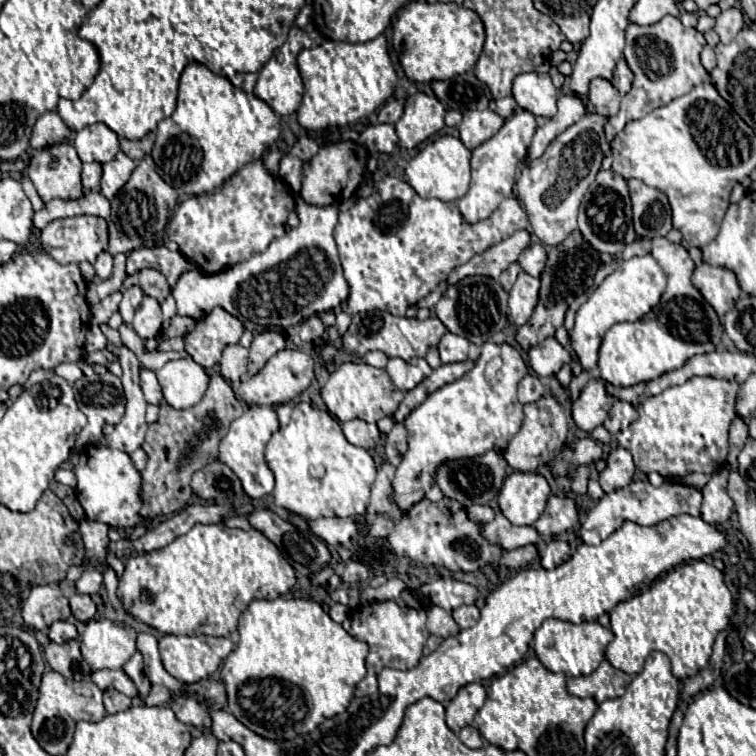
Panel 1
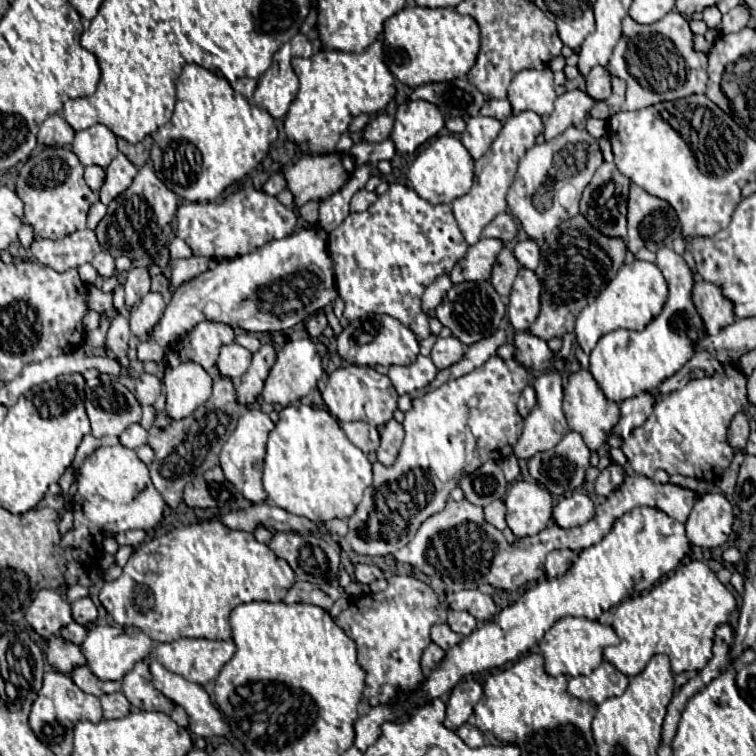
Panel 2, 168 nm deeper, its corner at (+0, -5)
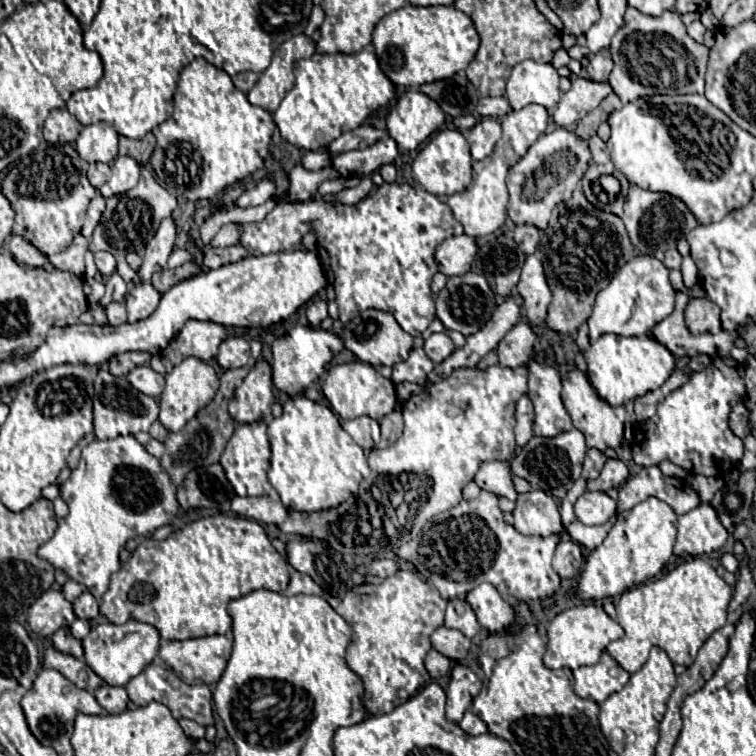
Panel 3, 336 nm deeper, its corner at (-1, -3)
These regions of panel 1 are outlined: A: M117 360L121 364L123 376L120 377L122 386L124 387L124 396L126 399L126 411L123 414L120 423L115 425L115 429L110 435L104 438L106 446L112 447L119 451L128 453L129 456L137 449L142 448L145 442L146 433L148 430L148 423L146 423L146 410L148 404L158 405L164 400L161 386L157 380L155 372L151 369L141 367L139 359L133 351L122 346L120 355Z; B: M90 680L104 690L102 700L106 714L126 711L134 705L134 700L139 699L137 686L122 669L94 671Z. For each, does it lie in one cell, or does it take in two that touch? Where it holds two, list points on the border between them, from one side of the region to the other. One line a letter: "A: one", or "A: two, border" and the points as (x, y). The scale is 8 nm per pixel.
A: two, border (141, 367), (139, 369), (139, 386), (144, 399), (148, 403)
B: two, border (104, 690), (107, 687), (114, 687), (133, 700)

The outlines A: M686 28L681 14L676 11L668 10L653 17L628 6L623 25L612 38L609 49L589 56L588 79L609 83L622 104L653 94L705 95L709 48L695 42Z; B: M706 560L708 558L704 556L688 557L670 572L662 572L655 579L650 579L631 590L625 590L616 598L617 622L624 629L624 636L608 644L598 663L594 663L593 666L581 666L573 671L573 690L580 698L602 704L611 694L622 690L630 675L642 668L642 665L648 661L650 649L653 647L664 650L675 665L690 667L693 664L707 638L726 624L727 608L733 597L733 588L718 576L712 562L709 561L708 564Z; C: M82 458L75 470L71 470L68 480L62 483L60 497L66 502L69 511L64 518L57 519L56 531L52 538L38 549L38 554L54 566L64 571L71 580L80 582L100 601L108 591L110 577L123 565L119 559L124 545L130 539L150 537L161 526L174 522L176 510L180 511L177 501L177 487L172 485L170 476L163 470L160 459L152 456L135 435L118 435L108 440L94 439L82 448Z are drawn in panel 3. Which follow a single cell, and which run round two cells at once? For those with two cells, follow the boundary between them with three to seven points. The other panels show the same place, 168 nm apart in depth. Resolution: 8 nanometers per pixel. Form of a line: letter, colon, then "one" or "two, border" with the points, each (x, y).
A: two, border (609, 49), (612, 69), (608, 76), (608, 82)
B: two, border (605, 652), (607, 651), (630, 674)
C: one

